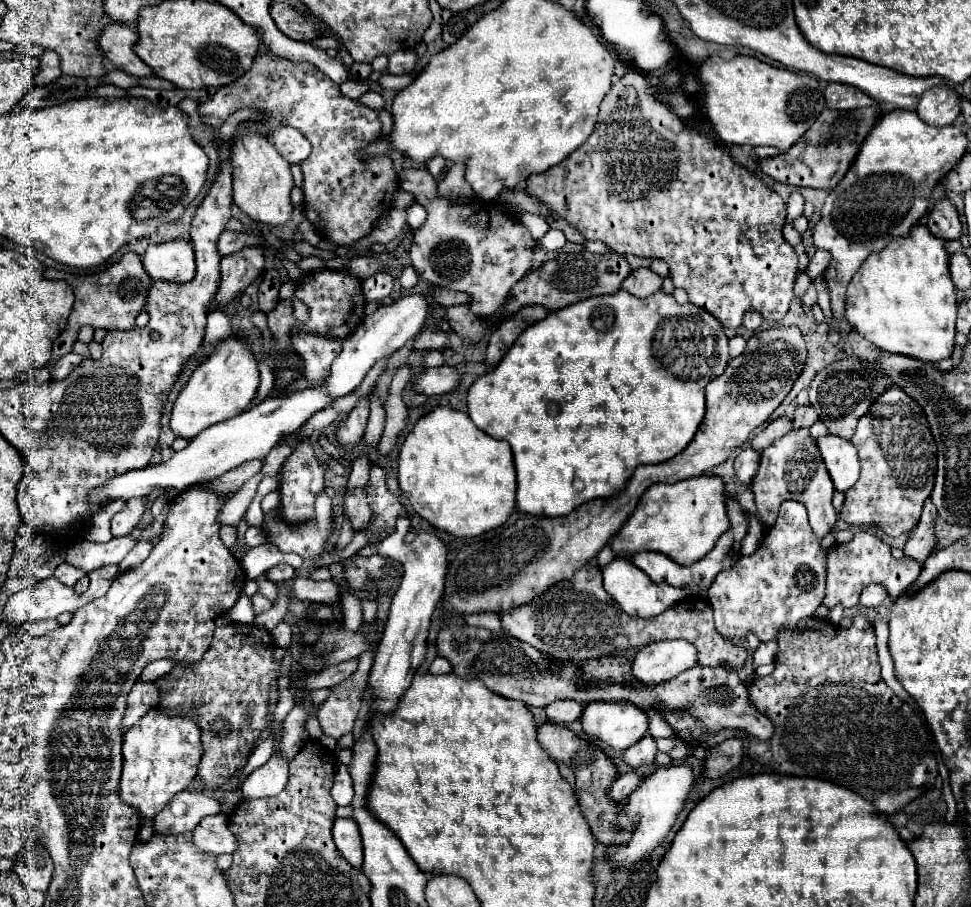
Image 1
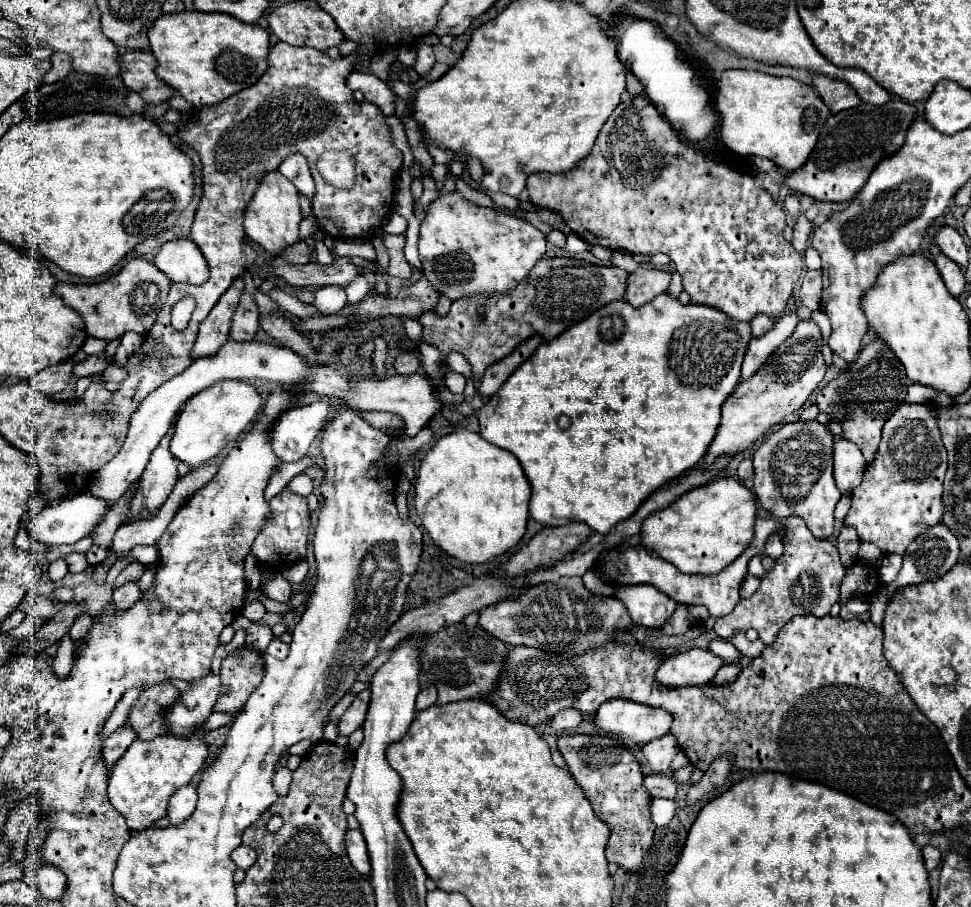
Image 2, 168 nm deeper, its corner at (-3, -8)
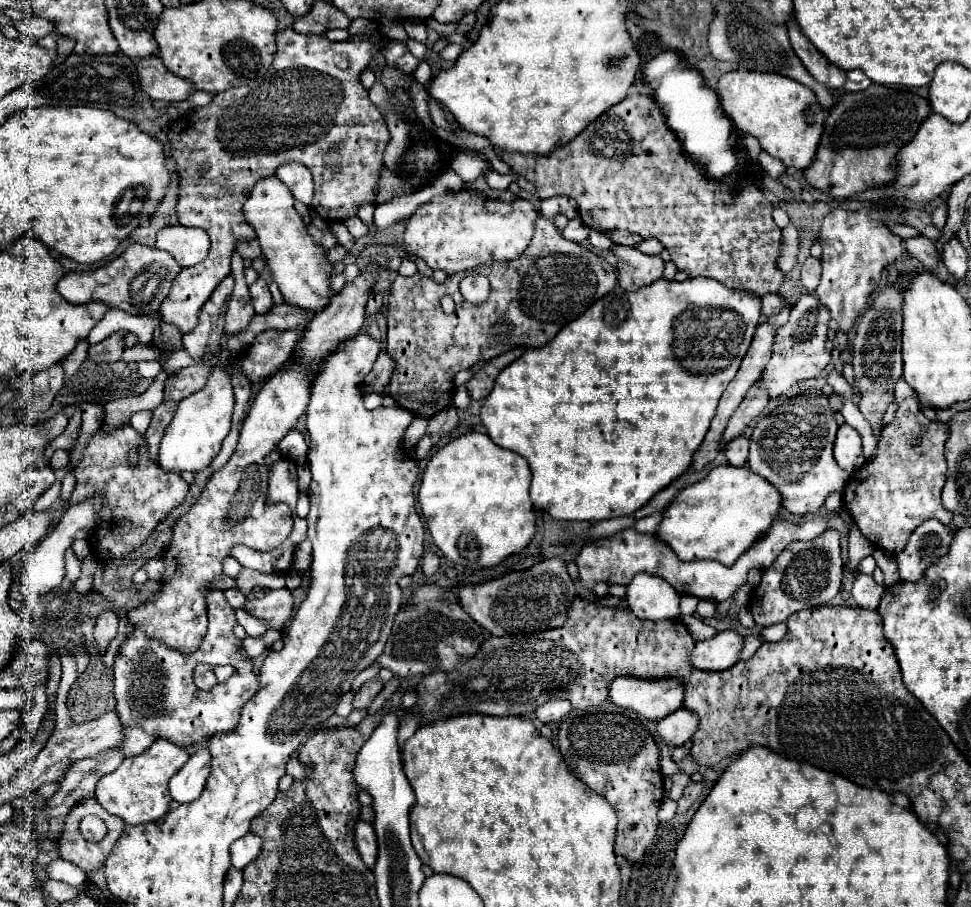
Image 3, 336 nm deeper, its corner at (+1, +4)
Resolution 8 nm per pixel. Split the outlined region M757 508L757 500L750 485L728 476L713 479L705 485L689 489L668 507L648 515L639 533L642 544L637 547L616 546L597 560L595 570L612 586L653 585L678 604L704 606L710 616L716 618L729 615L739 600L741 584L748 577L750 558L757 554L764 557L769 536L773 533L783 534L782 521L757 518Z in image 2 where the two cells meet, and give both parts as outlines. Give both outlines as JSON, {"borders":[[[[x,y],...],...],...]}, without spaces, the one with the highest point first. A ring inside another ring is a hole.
{"borders":[[[[725,476],[711,480],[705,485],[689,489],[668,507],[654,511],[642,522],[640,537],[643,548],[653,551],[672,563],[677,571],[693,575],[715,575],[733,563],[753,538],[753,526],[757,518],[757,500],[750,485],[739,479]]],[[[756,518],[753,526],[753,538],[745,551],[733,563],[728,564],[725,569],[715,575],[693,575],[677,571],[672,563],[668,563],[668,561],[662,559],[659,555],[653,554],[653,551],[643,548],[641,545],[637,545],[637,547],[616,546],[597,560],[595,570],[605,579],[605,582],[610,583],[612,586],[653,585],[656,590],[662,591],[676,603],[686,606],[704,606],[710,612],[710,616],[718,618],[729,615],[734,609],[739,600],[741,584],[748,577],[747,567],[750,558],[757,554],[765,556],[765,543],[773,533],[783,534],[781,520],[776,518]]]]}

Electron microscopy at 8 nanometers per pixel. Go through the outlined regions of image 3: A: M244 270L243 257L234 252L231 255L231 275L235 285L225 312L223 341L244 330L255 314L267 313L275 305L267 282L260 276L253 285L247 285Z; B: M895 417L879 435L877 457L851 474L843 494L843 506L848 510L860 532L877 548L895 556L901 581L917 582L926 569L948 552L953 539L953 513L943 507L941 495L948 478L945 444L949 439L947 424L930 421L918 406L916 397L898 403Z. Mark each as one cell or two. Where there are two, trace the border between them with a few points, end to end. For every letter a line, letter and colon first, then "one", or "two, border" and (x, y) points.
A: two, border (249, 285), (250, 302), (255, 313)
B: two, border (951, 528), (936, 518), (928, 518), (911, 533), (905, 546), (895, 556)

